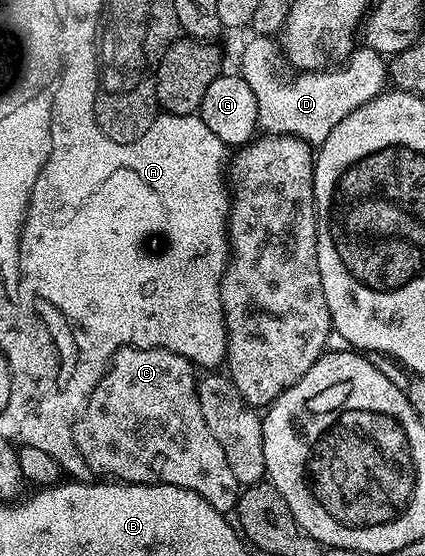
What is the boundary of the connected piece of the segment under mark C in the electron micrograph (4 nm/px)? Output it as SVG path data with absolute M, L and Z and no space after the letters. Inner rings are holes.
M124 347L116 350L111 356L111 363L103 377L97 382L97 386L91 392L87 404L83 408L81 418L75 421L75 445L83 461L90 466L92 473L110 478L115 482L124 484L168 484L169 486L181 486L193 490L193 494L201 494L209 506L213 506L218 512L227 513L235 510L235 503L239 501L241 485L237 478L233 478L233 470L229 470L229 461L225 458L225 450L221 450L221 442L209 434L209 426L205 426L205 418L201 418L201 406L197 402L197 368L191 361L186 360L181 354L170 352L168 348L131 348Z

